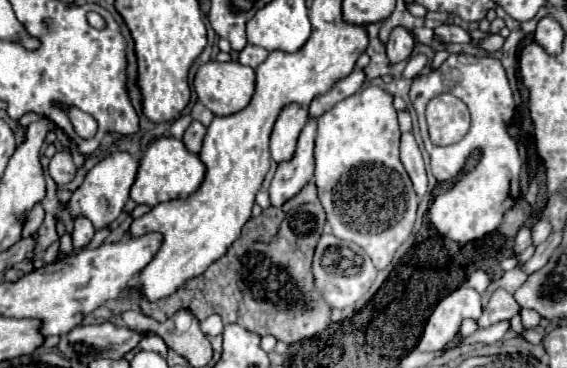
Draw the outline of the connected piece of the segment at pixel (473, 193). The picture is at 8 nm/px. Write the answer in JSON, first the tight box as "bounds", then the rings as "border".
{"bounds":[410,53,522,245],"border":[[[462,53],[450,55],[436,71],[432,71],[426,77],[418,77],[410,89],[410,99],[414,103],[414,109],[418,111],[424,143],[426,143],[426,129],[424,129],[426,103],[432,97],[440,95],[442,91],[456,95],[468,105],[472,115],[472,125],[466,137],[476,139],[474,151],[480,149],[482,155],[478,165],[470,173],[466,173],[448,193],[434,199],[430,207],[430,221],[438,229],[438,233],[460,245],[466,245],[468,241],[480,239],[496,231],[498,225],[502,223],[504,211],[512,207],[520,195],[518,175],[522,163],[518,157],[516,141],[508,135],[506,127],[506,119],[512,119],[514,115],[514,99],[500,61],[490,57],[476,59],[472,55],[462,55]]]}

